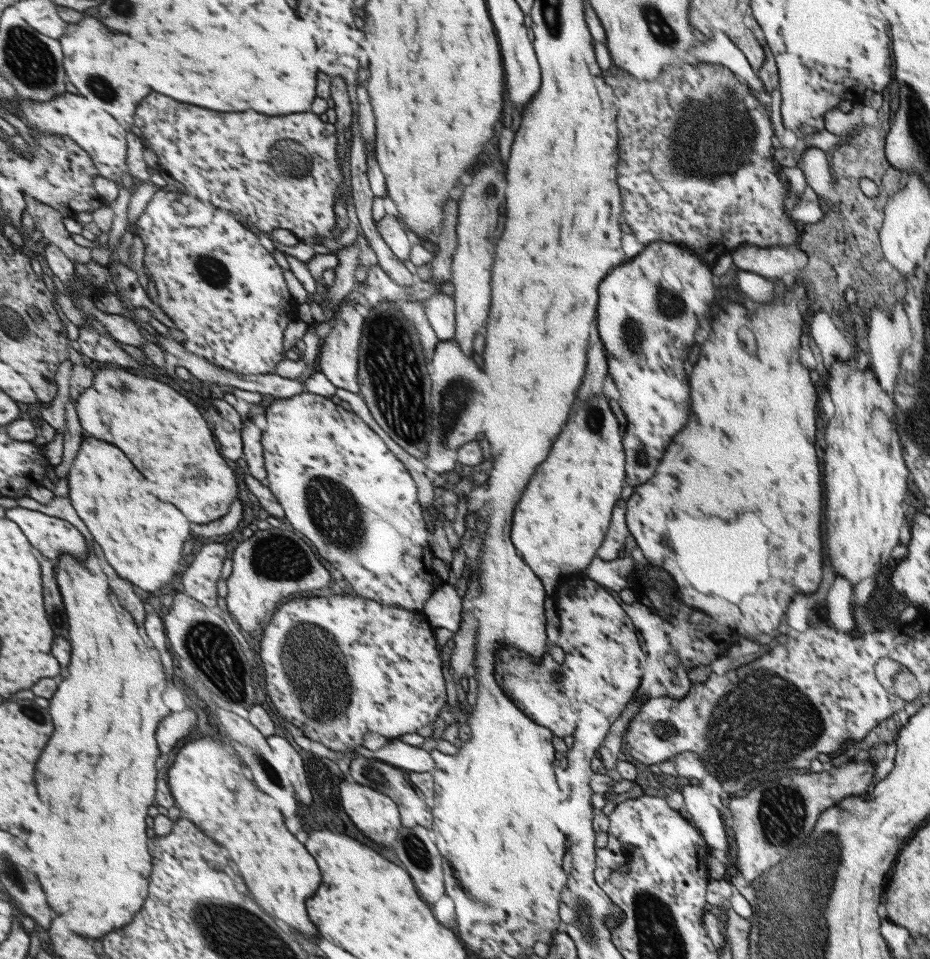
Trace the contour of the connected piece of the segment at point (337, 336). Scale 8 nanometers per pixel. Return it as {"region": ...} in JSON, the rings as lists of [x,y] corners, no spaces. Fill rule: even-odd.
{"region":[[[341,305],[341,310],[338,312],[337,324],[332,328],[329,336],[322,341],[320,352],[320,366],[324,374],[328,375],[328,378],[338,386],[348,390],[348,392],[354,392],[354,394],[360,394],[360,385],[357,381],[358,374],[358,359],[359,350],[362,336],[362,324],[364,324],[364,317],[358,313],[358,311],[352,305]]]}

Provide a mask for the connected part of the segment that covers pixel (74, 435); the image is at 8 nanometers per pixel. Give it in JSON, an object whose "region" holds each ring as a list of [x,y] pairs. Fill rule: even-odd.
{"region":[[[70,401],[68,402],[68,430],[64,436],[65,454],[63,462],[55,467],[59,477],[67,478],[67,476],[70,476],[82,450],[85,436],[86,430],[82,424],[77,405]]]}

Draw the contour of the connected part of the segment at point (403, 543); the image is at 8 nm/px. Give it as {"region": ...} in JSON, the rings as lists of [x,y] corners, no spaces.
{"region":[[[307,391],[302,394],[299,394],[298,396],[294,396],[294,398],[283,398],[283,399],[277,398],[277,400],[274,401],[267,408],[266,417],[268,420],[268,428],[266,429],[266,431],[264,431],[263,440],[264,440],[264,446],[266,446],[265,456],[268,462],[267,468],[268,468],[268,472],[270,472],[269,474],[270,488],[272,488],[272,490],[274,490],[274,494],[276,494],[276,496],[280,498],[280,502],[284,505],[284,508],[286,509],[286,512],[288,514],[288,516],[286,517],[290,522],[292,522],[292,524],[294,524],[294,528],[298,528],[300,532],[304,532],[304,534],[306,534],[306,536],[308,536],[308,538],[310,538],[310,540],[312,540],[312,542],[314,542],[314,544],[316,544],[316,546],[320,548],[320,552],[322,552],[322,556],[324,556],[326,560],[330,560],[330,562],[332,562],[332,564],[336,566],[336,569],[342,570],[342,574],[345,579],[348,578],[347,580],[348,586],[354,592],[354,594],[367,598],[368,600],[379,601],[380,604],[399,606],[400,608],[406,608],[408,611],[411,612],[422,612],[423,609],[425,608],[426,601],[437,590],[437,587],[440,587],[441,585],[436,586],[434,581],[436,577],[436,574],[433,572],[432,569],[432,558],[434,558],[434,556],[430,549],[431,548],[430,538],[433,538],[433,535],[430,534],[428,530],[426,530],[426,522],[424,522],[424,514],[422,514],[422,512],[424,512],[425,510],[422,510],[422,506],[420,506],[421,502],[418,502],[419,487],[416,484],[416,481],[414,477],[411,475],[411,473],[408,474],[410,470],[409,469],[406,470],[406,468],[404,468],[404,464],[402,464],[402,462],[400,462],[400,460],[398,460],[397,458],[394,458],[394,454],[392,454],[392,452],[388,450],[388,446],[384,444],[384,440],[382,440],[382,438],[380,438],[380,436],[378,436],[378,434],[376,434],[376,432],[374,432],[374,430],[372,430],[372,428],[370,428],[370,426],[368,426],[368,424],[366,424],[366,422],[364,422],[362,418],[360,418],[360,416],[354,414],[354,412],[352,411],[346,410],[344,406],[336,404],[334,400],[328,398],[327,396],[320,396],[314,392]]]}

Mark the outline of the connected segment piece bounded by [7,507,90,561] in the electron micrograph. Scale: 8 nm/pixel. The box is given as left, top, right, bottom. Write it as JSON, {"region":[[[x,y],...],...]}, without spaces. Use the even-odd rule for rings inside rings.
{"region":[[[23,507],[8,509],[7,517],[20,524],[34,547],[50,559],[58,561],[66,554],[80,558],[90,552],[86,536],[68,520]]]}

